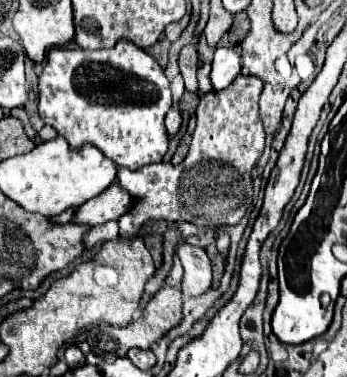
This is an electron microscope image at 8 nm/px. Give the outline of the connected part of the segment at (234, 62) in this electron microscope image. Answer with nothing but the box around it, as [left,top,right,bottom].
[211,49,241,91]

